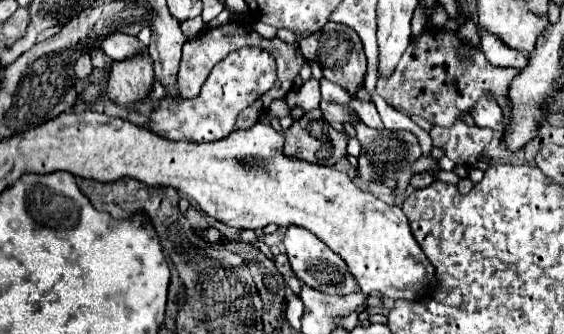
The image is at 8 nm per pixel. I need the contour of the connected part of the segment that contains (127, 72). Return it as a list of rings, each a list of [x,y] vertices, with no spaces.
[[[148,54],[128,58],[124,62],[114,62],[108,84],[106,98],[118,106],[128,108],[132,102],[146,100],[154,84],[152,58]]]

